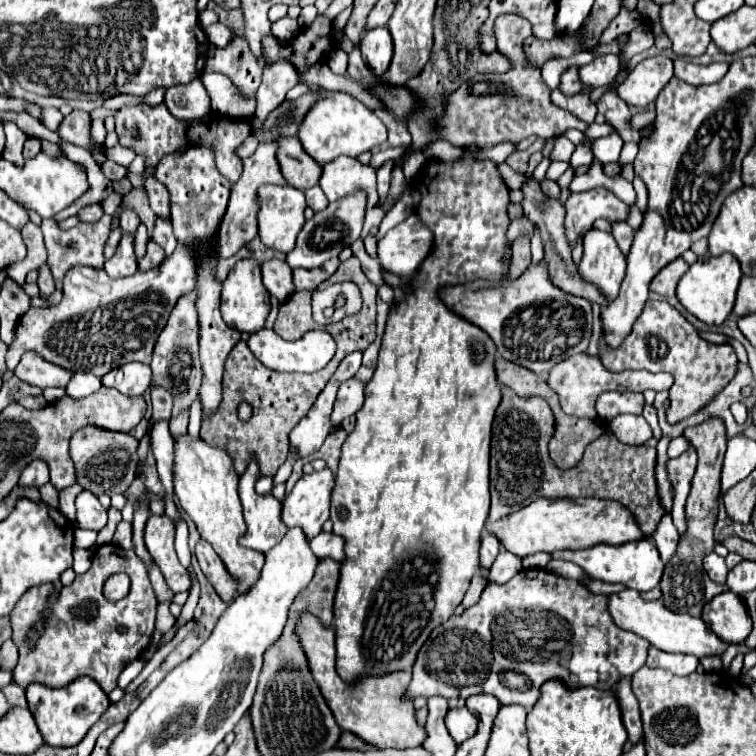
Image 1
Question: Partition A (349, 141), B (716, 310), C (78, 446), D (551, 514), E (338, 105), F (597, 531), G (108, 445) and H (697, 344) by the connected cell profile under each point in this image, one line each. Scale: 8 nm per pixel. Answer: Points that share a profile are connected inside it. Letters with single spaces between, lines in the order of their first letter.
A E
B
C G
D F
H

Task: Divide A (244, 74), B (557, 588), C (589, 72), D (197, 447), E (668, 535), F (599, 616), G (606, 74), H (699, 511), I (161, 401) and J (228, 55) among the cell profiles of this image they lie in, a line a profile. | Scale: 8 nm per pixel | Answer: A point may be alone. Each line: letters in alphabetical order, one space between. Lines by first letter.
A J
B F
C G
D
E
H
I

